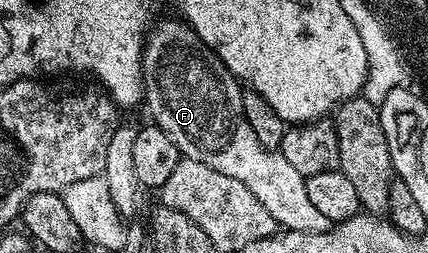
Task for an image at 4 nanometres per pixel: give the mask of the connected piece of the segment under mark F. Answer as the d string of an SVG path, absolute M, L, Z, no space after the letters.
M165 19L158 27L156 24L148 32L145 50L141 52L143 103L153 114L152 122L175 141L184 158L203 161L203 165L211 165L211 169L219 169L219 173L227 173L227 177L247 185L259 205L275 217L278 228L326 231L331 224L307 198L305 176L291 166L280 150L263 146L255 137L255 129L251 129L243 109L242 84L227 70L225 62L202 43L193 28L177 19Z

